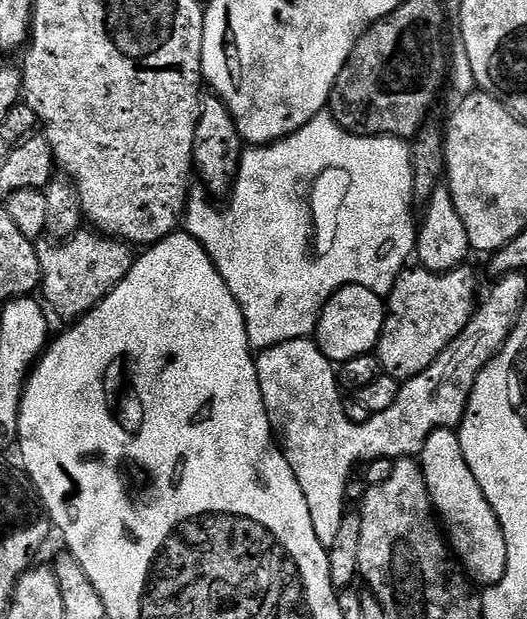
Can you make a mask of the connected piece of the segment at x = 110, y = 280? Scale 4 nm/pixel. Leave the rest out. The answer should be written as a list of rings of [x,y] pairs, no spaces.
[[[96,230],[76,232],[52,246],[54,248],[48,248],[45,242],[37,244],[37,257],[43,277],[39,292],[41,296],[45,295],[44,303],[49,308],[53,307],[65,322],[86,316],[133,269],[134,249],[124,240],[102,236]]]

